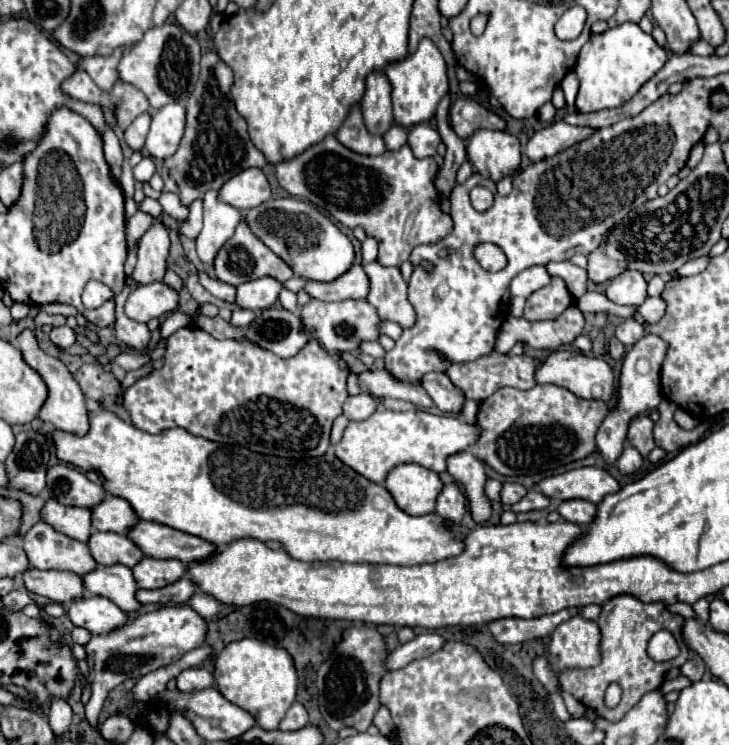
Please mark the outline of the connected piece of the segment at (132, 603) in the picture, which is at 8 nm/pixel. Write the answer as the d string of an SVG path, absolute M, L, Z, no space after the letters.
M111 565L111 567L97 567L95 571L83 577L85 591L89 595L107 597L115 605L119 605L125 613L139 611L143 605L135 601L135 593L139 587L135 585L135 577L129 567L125 565Z

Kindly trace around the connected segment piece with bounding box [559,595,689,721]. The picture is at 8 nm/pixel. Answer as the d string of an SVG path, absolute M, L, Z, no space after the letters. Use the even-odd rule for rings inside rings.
M617 595L603 605L601 617L597 623L599 623L601 633L603 633L601 663L597 667L589 667L589 669L569 669L569 671L559 675L559 681L561 681L563 691L567 691L575 699L579 699L579 703L595 709L607 721L619 721L633 705L639 703L639 699L645 693L651 693L663 685L669 669L681 667L689 659L689 647L683 639L685 619L681 619L679 615L673 615L665 603L643 603L633 595ZM661 629L669 629L681 647L681 655L671 659L671 661L665 661L665 663L657 663L647 655L649 639ZM611 683L619 683L619 687L623 689L621 703L615 709L607 709L603 705L605 691Z

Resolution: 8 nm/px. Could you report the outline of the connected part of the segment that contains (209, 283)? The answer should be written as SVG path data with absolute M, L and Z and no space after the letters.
M203 271L199 273L199 281L201 281L201 285L203 285L211 295L215 295L215 297L219 297L219 299L223 299L223 301L235 303L237 289L235 289L233 285L227 285L227 283L223 283L223 281L217 281L217 279L209 277L209 275L203 273Z

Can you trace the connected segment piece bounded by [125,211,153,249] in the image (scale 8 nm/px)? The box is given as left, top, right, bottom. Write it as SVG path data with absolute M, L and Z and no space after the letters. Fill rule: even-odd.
M137 211L133 217L127 217L127 245L129 249L133 249L137 245L137 241L143 237L143 233L151 227L153 223L153 217L143 213L143 211Z

